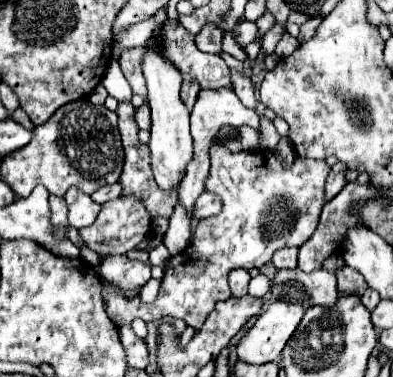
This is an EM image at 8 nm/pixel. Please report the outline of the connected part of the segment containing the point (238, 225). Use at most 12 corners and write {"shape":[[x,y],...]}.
{"shape":[[212,145],[222,213],[170,257],[154,303],[104,281],[120,327],[202,329],[232,269],[300,247],[324,207],[326,161]]}

